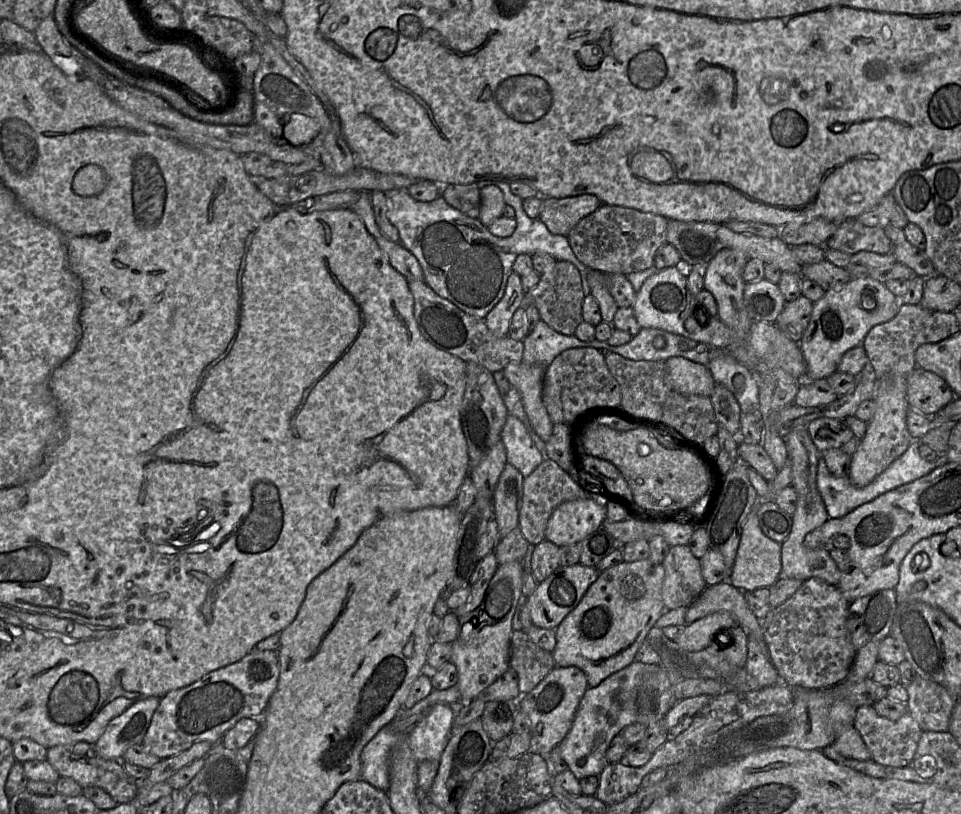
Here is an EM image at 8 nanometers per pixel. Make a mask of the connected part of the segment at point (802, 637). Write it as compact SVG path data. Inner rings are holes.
M809 578L789 599L769 611L762 620L762 634L780 682L824 689L846 679L857 651L846 625L849 604L837 586Z

